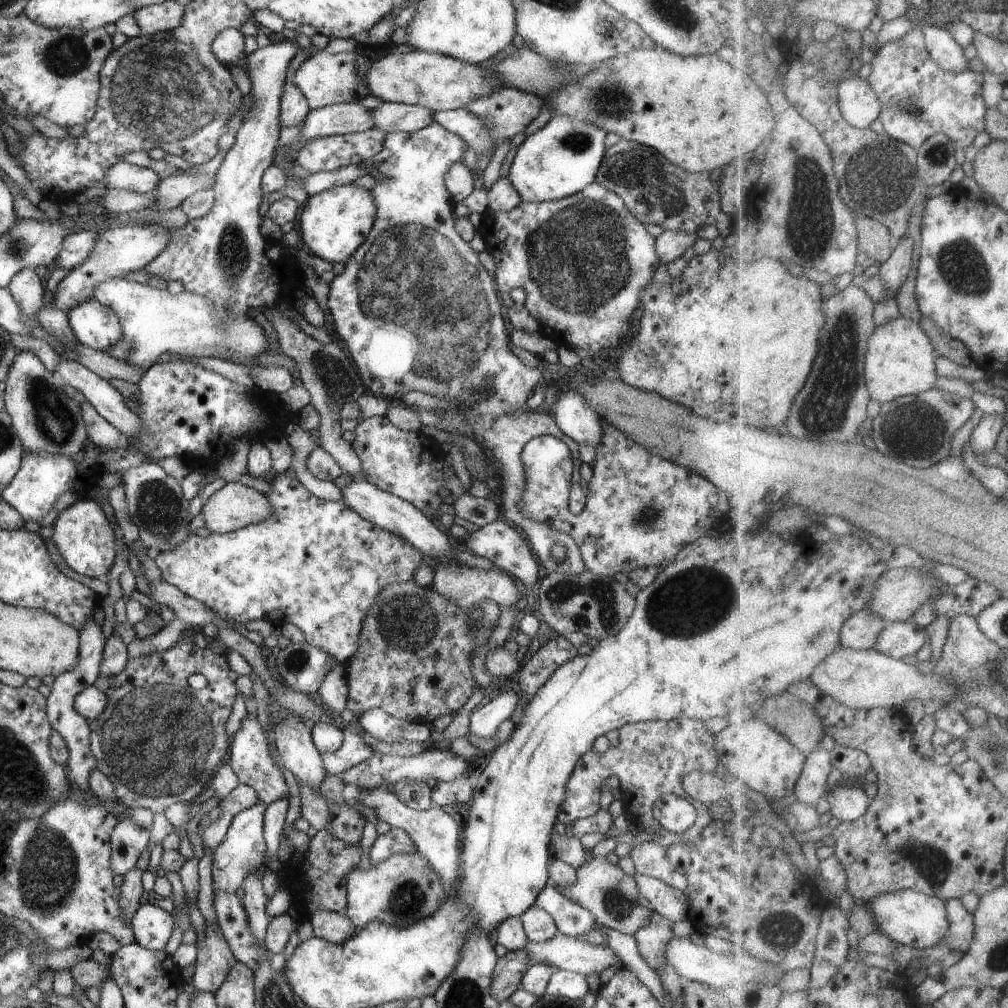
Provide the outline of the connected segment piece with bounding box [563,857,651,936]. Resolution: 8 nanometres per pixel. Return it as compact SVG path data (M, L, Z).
M590 857L582 868L576 870L576 876L576 882L563 890L572 901L587 908L598 924L630 936L648 924L651 910L638 892L636 878L632 874L625 873L618 865L604 858Z

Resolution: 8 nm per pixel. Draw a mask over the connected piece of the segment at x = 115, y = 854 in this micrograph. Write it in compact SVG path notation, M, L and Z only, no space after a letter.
M132 819L116 824L110 837L110 864L114 876L124 876L136 867L140 854L150 844L150 830L140 828Z

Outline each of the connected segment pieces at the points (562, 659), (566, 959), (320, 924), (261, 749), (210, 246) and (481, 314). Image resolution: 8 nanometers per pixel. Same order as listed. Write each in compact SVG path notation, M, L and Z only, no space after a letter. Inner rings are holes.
M552 636L550 641L540 648L522 669L518 670L520 704L511 714L514 724L520 722L524 708L532 702L532 696L536 696L536 692L546 684L552 673L576 656L578 656L578 647L573 646L566 637Z
M560 932L556 933L548 942L541 942L540 944L529 942L525 950L528 952L528 958L530 958L532 965L548 964L548 966L554 966L556 969L572 971L582 976L592 974L600 976L604 970L610 968L616 969L616 972L618 970L626 970L624 960L620 960L620 956L608 944L593 945L580 940L580 938L566 936Z
M316 910L306 915L313 926L314 934L334 944L342 944L358 930L343 913Z
M250 716L244 718L240 730L232 736L230 761L228 764L240 779L240 783L250 786L256 792L262 804L270 806L276 800L290 801L290 791L287 782L270 757L264 728L262 728L262 724L256 718L250 718Z
M286 39L279 44L271 43L269 46L260 48L250 53L246 58L246 73L252 84L252 108L246 114L248 118L243 120L242 126L234 134L236 141L227 151L222 166L215 175L213 191L216 202L212 210L196 220L189 220L183 228L174 227L172 238L168 242L168 248L160 252L150 264L140 268L138 272L128 272L124 280L136 282L136 284L147 284L150 276L164 279L166 282L180 281L184 290L192 294L200 294L214 302L216 313L227 313L232 320L236 316L250 318L250 310L259 310L270 320L268 308L276 308L280 314L284 314L288 320L292 320L300 330L308 329L300 313L296 311L291 303L292 294L298 288L304 288L304 279L301 277L301 264L294 257L287 257L280 242L270 242L260 232L261 216L259 214L260 203L264 193L261 187L261 180L266 168L272 165L272 157L278 136L282 131L280 125L280 100L286 84L286 72L290 61L294 59L299 47L295 40Z
M434 122L418 132L389 132L384 138L382 148L371 158L373 170L382 176L382 180L378 180L376 186L370 190L377 208L376 220L364 244L345 260L343 272L328 284L327 305L334 326L333 335L344 345L347 354L355 362L366 393L374 396L383 394L402 397L410 390L418 390L430 396L464 400L468 394L480 390L486 380L492 386L492 396L488 396L486 400L478 400L476 404L460 404L460 408L436 408L432 412L442 424L450 424L460 435L475 440L482 454L488 458L493 475L492 487L496 490L495 499L499 502L500 514L510 526L514 526L525 536L543 572L580 574L585 568L574 539L568 533L556 530L548 524L526 518L520 508L526 484L524 464L520 460L522 448L532 438L548 434L561 440L569 450L572 473L568 510L575 515L584 510L587 495L580 484L580 446L556 426L552 414L538 410L527 411L526 401L546 374L540 367L526 366L512 353L510 332L515 328L508 322L508 307L498 294L495 276L480 264L479 254L456 232L452 215L455 203L445 186L444 174L452 168L454 162L462 162L468 146L460 136L448 132ZM555 546L567 550L562 562L556 562L552 557Z

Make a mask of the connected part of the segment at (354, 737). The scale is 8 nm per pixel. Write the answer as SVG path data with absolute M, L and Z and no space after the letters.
M356 720L344 723L343 727L344 742L342 746L332 754L320 752L326 774L337 777L356 764L370 760L375 754L374 750L362 740L362 730Z

